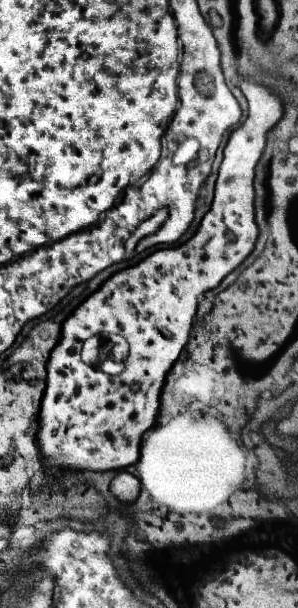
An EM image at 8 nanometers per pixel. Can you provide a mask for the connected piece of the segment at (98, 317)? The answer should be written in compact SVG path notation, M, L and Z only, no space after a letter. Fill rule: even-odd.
M240 80L240 88L250 104L248 118L230 134L214 202L196 234L176 248L156 250L136 266L112 274L62 324L60 340L46 364L46 392L36 434L48 476L60 476L64 470L120 470L138 462L140 438L154 426L166 372L188 342L198 296L216 288L254 248L258 236L252 188L254 166L266 146L266 132L282 116L282 102L272 90L250 80ZM102 332L120 334L130 344L126 366L116 376L94 370L80 354L84 340Z

